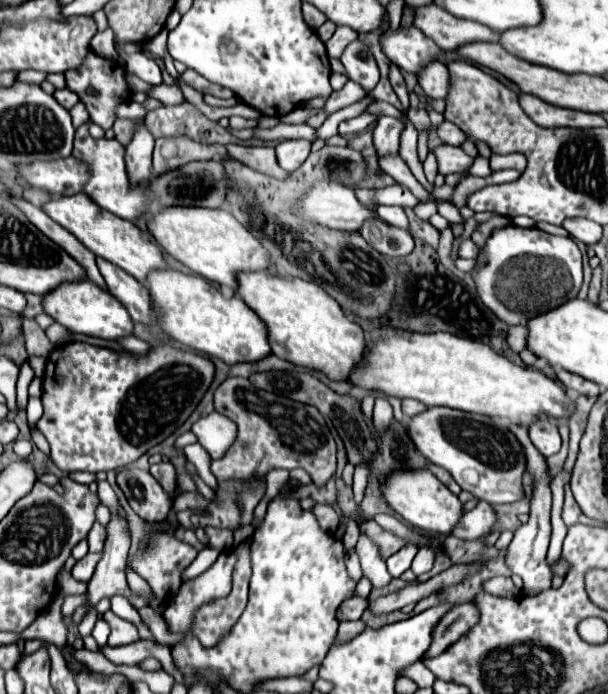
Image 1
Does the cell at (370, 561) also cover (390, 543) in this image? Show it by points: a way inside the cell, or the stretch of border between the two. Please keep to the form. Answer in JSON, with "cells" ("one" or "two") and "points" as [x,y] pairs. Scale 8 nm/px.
{"cells":"two","points":[[362,531],[365,531],[380,546],[381,556],[384,559],[386,559]]}

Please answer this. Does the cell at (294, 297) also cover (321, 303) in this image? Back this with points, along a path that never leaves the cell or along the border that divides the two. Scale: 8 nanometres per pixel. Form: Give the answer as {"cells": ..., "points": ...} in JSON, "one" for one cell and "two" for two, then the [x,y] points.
{"cells":"one","points":[[309,307]]}

